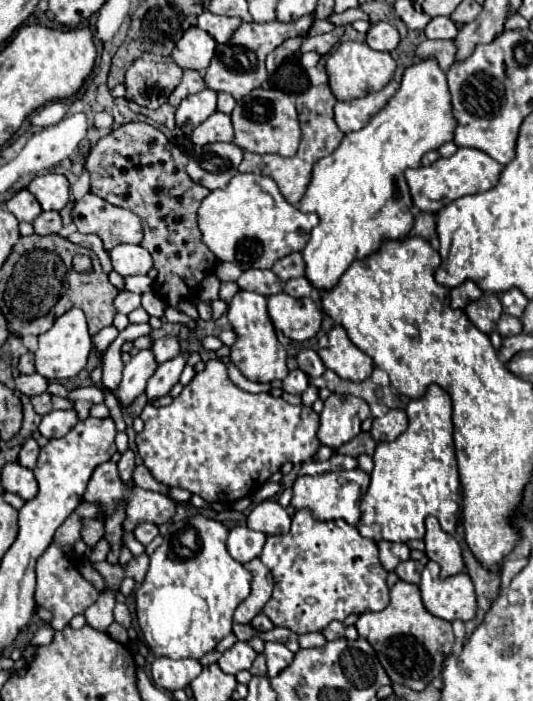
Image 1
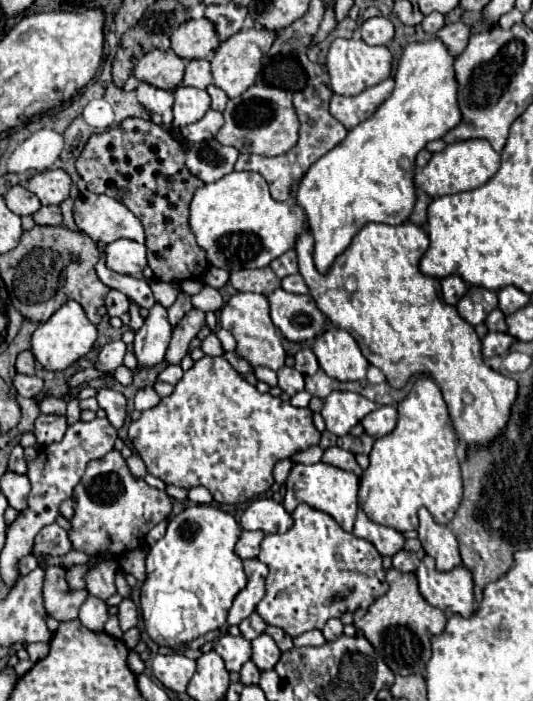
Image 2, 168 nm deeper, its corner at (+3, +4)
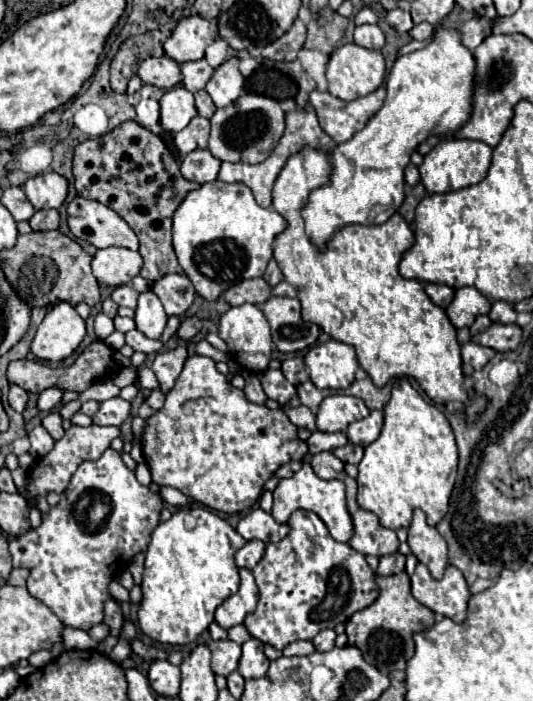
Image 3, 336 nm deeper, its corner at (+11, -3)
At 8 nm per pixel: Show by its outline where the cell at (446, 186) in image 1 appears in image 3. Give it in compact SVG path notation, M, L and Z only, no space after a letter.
M442 138L426 156L424 162L420 166L420 176L422 176L422 184L426 186L426 190L430 194L440 194L440 192L452 192L452 190L460 190L472 184L478 184L488 168L490 168L490 160L492 160L492 148L480 140L466 140L466 138Z

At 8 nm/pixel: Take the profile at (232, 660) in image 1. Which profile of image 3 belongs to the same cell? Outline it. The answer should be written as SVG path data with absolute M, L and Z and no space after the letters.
M218 640L210 644L212 652L212 670L220 676L228 676L236 670L240 660L240 646L232 640Z

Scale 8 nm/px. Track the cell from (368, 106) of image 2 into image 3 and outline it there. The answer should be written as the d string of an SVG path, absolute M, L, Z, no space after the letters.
M380 86L372 94L364 98L356 98L352 102L342 102L340 98L328 92L312 92L310 104L316 110L320 128L336 142L342 144L350 140L356 132L360 132L366 122L382 108L386 98L386 88Z

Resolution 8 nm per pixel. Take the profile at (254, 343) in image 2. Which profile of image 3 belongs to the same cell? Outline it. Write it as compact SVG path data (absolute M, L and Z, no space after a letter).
M242 304L230 308L220 318L218 336L228 344L228 352L238 360L238 364L250 372L264 372L268 370L270 354L272 354L272 336L268 328L268 320L254 304Z

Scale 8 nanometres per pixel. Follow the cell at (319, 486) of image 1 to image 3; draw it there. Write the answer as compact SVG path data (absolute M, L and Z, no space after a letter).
M302 464L300 472L296 472L290 478L284 478L278 482L274 494L274 506L272 506L272 516L276 522L286 522L290 518L290 514L298 508L304 510L312 510L316 512L322 522L328 526L330 534L334 540L338 542L348 542L354 534L354 524L352 524L352 516L346 508L346 494L344 494L344 482L342 480L322 480L314 474L310 464Z

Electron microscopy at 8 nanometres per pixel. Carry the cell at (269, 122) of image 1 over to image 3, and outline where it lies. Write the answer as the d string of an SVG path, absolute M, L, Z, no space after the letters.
M242 94L236 102L226 108L220 108L210 118L210 142L208 150L214 158L222 162L244 162L244 164L258 164L272 154L276 140L284 134L284 112L280 104L272 98L258 96L258 94Z

